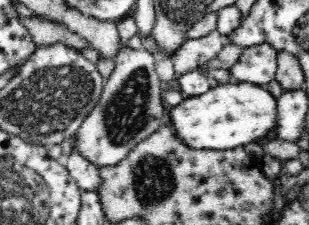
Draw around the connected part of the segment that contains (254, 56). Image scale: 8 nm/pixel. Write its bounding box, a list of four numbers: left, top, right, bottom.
[229,44,278,85]

